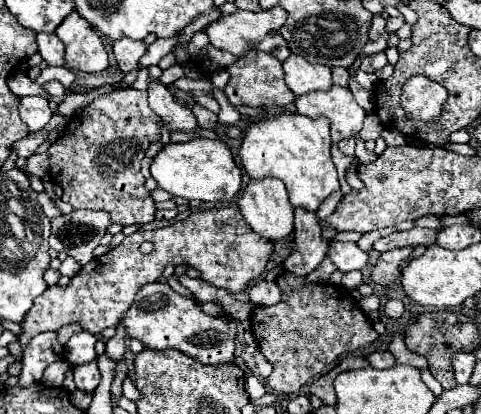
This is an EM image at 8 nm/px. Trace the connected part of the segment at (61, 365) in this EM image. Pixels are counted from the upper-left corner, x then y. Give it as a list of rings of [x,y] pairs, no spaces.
[[[58,359],[56,363],[52,363],[50,367],[44,369],[42,383],[44,383],[44,385],[50,385],[50,387],[60,385],[62,379],[64,379],[64,373],[66,373],[70,367],[72,367],[72,363],[68,363],[66,359]]]

